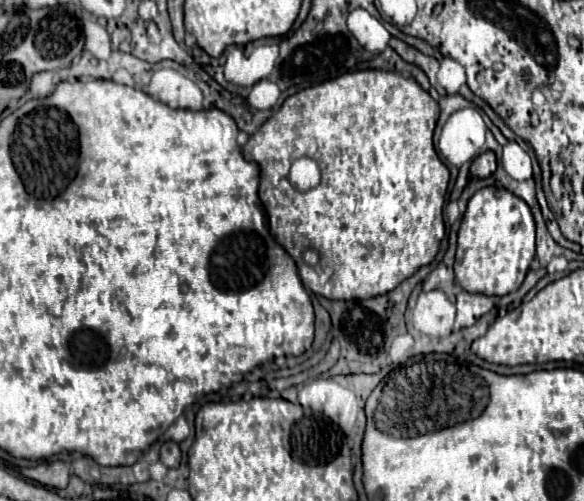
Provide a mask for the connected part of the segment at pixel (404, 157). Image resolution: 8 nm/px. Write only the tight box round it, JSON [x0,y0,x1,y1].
[242,70,450,300]

